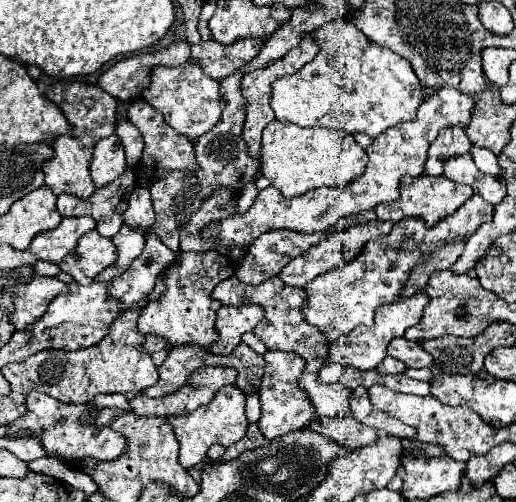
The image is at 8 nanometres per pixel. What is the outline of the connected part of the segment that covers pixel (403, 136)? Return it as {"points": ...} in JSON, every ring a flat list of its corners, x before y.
{"points":[[441,88,437,96,427,96,423,104,417,110,417,118,411,122,397,124,395,128,389,128,387,132,373,138,373,144,367,148,369,162,365,172,355,178,351,184,343,188,317,188,297,198,285,198,275,186,269,186,259,192,255,198,255,204,249,208,247,214,231,216,221,222,215,222,203,230,205,238,215,238,219,242,219,252,225,254,229,250,229,244,237,246,249,246,255,238,259,238,267,230,277,228,289,228,297,232,317,232,327,230,333,226,339,218,359,214,365,210,377,208,381,202,393,202,399,198,399,182,403,176,419,176,423,174,423,164,427,160,427,148,437,138,437,132,447,126,463,124,467,126,471,120,471,112,477,104,477,96,457,92,455,88]]}

